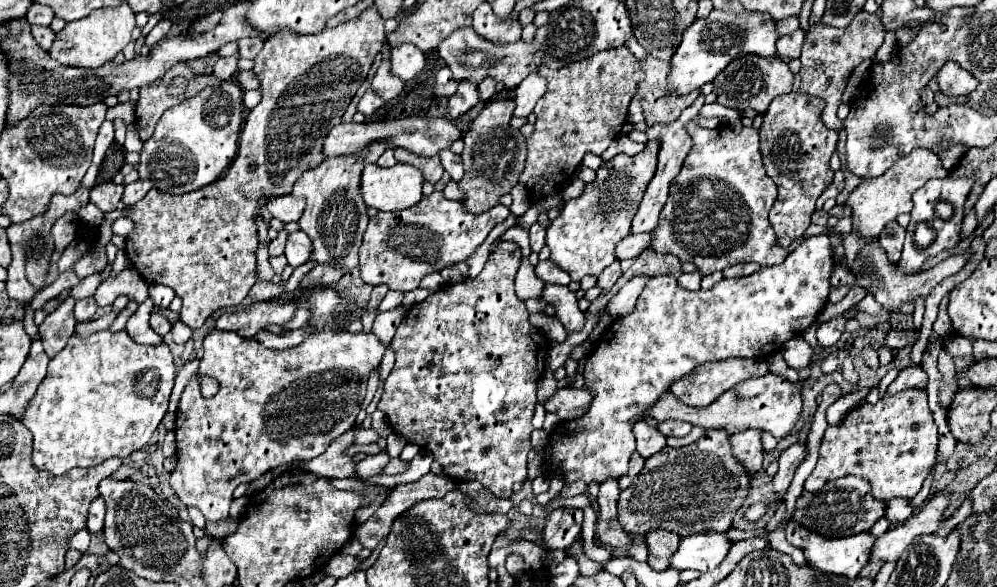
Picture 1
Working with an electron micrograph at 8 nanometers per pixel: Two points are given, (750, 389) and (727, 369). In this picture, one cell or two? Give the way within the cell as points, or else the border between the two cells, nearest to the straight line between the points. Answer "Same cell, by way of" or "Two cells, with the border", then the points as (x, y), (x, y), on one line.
Two cells, with the border (670, 391), (683, 404), (693, 408), (702, 408), (712, 404), (722, 393), (733, 389), (735, 384), (748, 379), (763, 377), (768, 373)

